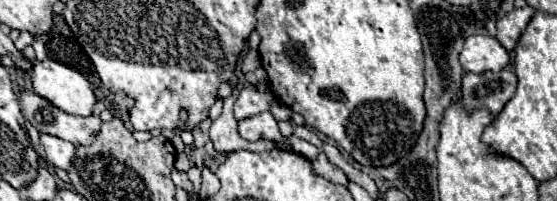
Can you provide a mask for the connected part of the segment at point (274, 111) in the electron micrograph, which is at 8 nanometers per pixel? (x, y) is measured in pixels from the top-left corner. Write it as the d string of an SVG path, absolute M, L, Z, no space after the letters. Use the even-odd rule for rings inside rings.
M273 101L273 103L269 105L269 111L271 111L271 115L273 115L277 121L281 121L281 119L289 121L289 119L291 119L291 113L293 113L289 107L285 107L283 103L277 103L277 101Z

